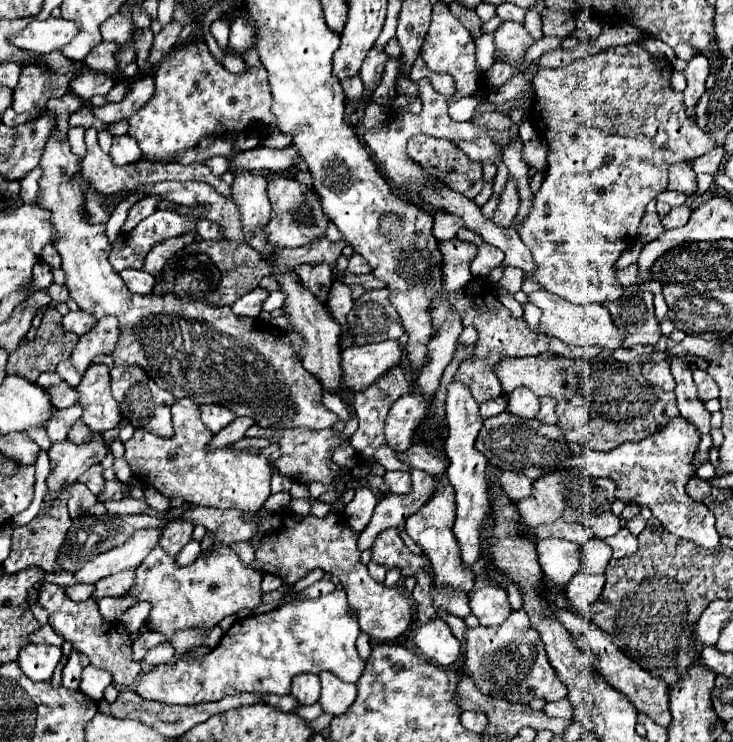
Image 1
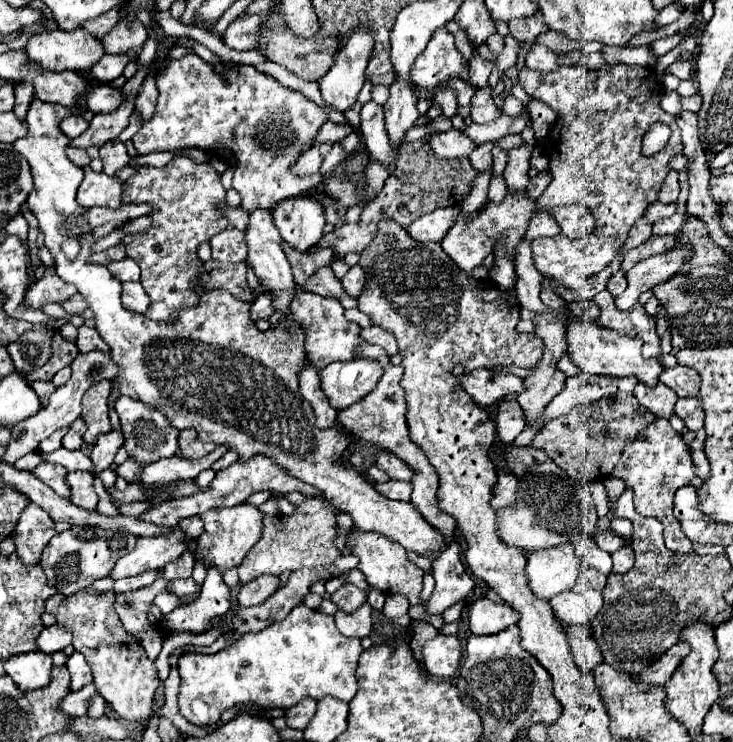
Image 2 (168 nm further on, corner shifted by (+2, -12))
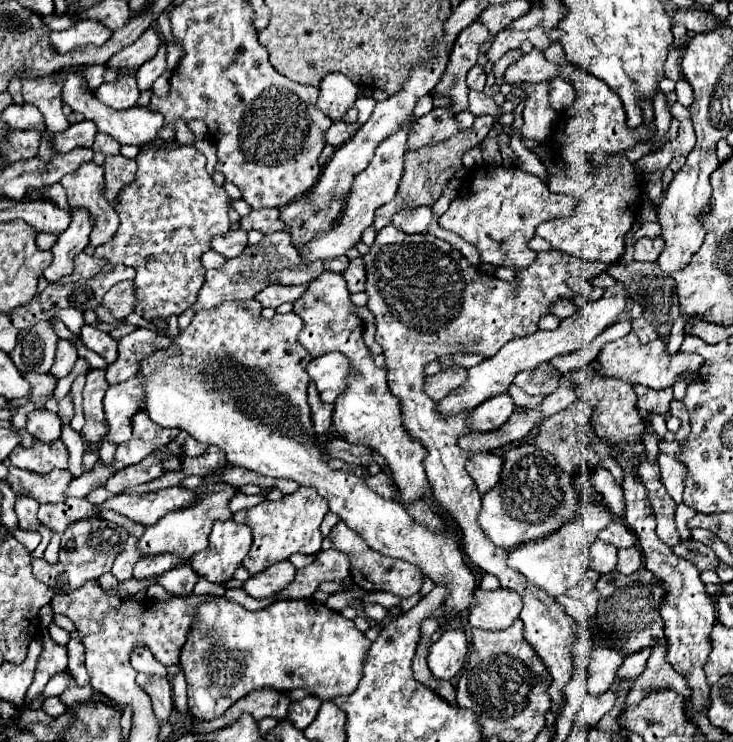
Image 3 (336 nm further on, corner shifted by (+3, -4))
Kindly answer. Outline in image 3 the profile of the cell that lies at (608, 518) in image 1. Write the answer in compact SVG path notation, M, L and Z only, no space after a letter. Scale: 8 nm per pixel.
M615 520L607 528L603 528L599 532L599 540L607 542L607 544L613 544L615 548L631 548L631 546L637 544L637 536L633 534L633 530L629 530L619 520Z

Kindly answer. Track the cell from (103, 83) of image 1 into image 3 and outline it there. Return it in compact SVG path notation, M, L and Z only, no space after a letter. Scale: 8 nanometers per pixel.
M125 76L125 78L117 78L109 84L101 84L95 90L95 96L103 104L107 104L115 110L133 108L133 106L137 106L137 100L139 100L137 80L135 80L135 76Z

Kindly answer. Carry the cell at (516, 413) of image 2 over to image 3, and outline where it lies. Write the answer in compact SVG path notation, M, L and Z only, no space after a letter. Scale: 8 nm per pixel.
M509 394L493 396L491 400L485 400L471 412L471 416L467 418L467 428L471 432L497 430L507 422L509 414L513 414L513 408L515 404Z

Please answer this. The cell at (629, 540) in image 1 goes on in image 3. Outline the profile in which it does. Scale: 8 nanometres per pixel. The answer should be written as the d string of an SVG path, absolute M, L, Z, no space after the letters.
M639 546L619 550L619 564L617 564L617 570L619 570L621 574L633 574L633 572L637 572L639 568L643 568L643 558L641 558Z

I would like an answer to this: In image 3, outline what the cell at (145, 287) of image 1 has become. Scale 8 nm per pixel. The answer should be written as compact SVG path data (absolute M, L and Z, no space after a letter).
M131 280L111 286L107 290L107 294L103 296L101 306L107 308L113 314L113 318L117 318L117 320L127 318L133 312L133 284L131 284Z

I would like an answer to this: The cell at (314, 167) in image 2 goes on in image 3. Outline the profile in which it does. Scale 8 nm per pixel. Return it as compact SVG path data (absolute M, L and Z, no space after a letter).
M335 122L331 128L329 128L329 134L327 134L327 142L331 144L331 146L341 146L341 144L345 144L349 138L353 138L355 136L355 132L359 130L359 124L355 122L355 124L347 124L347 122Z

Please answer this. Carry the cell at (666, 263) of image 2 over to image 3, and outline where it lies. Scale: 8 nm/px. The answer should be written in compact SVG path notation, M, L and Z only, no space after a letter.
M609 286L605 288L603 296L597 300L597 302L589 302L587 306L579 308L573 318L569 320L563 320L559 324L559 328L555 330L539 330L531 336L523 336L523 338L515 338L515 340L509 340L495 356L491 358L485 358L481 364L473 366L469 370L469 376L467 376L467 382L463 386L459 386L457 390L449 392L437 406L435 410L441 414L441 416L453 416L453 414L461 414L461 412L469 412L473 408L477 408L479 404L483 404L485 400L489 400L491 396L499 396L503 392L509 390L513 378L517 372L523 372L523 370L529 370L529 368L535 368L537 364L541 362L547 362L555 356L561 356L561 354L569 354L585 344L589 344L595 336L599 336L605 328L609 328L611 324L615 324L619 320L619 316L625 312L625 292L621 292L619 288L615 286Z

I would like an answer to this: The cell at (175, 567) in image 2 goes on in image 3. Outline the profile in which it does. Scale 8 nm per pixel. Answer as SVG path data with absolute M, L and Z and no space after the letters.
M183 564L181 568L173 568L161 576L157 576L157 584L161 584L171 596L191 596L193 588L197 584L197 574L189 568L189 564Z

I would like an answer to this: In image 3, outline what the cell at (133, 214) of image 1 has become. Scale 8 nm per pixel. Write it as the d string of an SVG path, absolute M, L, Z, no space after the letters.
M85 252L77 254L75 256L75 270L73 270L73 276L63 276L57 284L69 284L69 282L77 282L79 278L93 278L97 272L101 272L101 268L107 264L105 260L97 260L93 256L87 256Z

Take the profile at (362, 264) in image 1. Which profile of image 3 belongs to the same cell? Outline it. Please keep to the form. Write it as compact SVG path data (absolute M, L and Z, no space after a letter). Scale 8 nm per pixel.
M363 258L351 260L347 270L343 272L343 278L347 280L347 288L351 292L363 292L365 290L365 264L363 264Z

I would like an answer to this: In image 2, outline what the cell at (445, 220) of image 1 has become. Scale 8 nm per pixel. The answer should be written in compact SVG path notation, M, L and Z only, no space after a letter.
M450 206L424 214L418 220L414 220L414 224L408 226L410 236L418 242L442 242L442 236L446 236L454 226L458 212L460 212L458 206Z

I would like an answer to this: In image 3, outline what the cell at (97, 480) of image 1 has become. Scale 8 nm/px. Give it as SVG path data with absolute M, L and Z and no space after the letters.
M9 466L9 476L5 482L11 486L15 494L31 496L39 504L55 504L65 500L65 488L73 480L67 470L53 470L47 476L39 476L27 470L17 470L17 466Z

